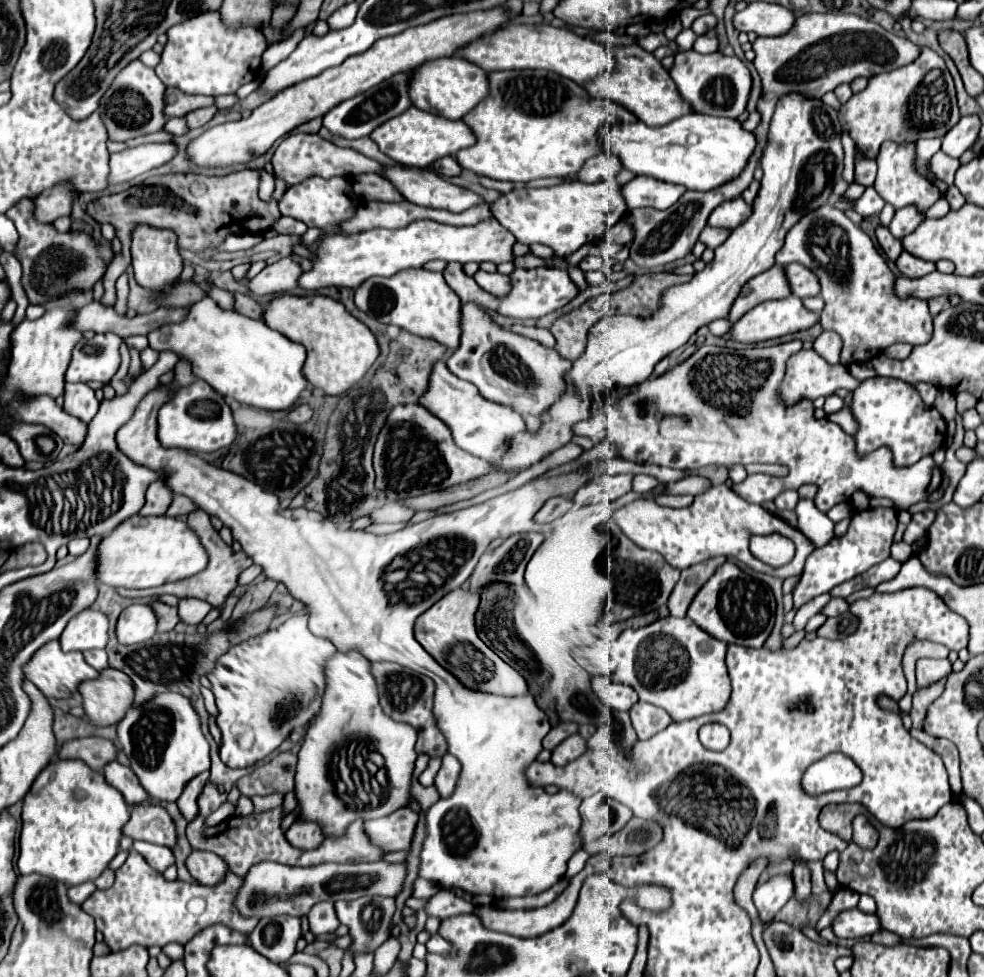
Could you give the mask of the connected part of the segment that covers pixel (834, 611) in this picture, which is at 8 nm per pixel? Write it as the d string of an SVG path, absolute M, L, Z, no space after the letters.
M830 599L820 613L826 617L836 617L836 615L842 615L844 611L848 611L848 603L844 599Z

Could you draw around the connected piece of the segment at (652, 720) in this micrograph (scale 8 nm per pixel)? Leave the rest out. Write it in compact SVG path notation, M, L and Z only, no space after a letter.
M638 701L634 703L634 707L630 707L630 721L638 739L650 739L658 731L666 729L672 719L660 707Z

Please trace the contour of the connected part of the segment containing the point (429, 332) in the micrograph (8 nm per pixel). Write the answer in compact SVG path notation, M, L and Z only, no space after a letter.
M424 269L398 271L392 277L374 277L356 289L354 303L366 315L378 319L380 323L392 323L412 335L426 337L448 347L450 353L458 349L460 339L460 299L450 291L442 273L432 273Z

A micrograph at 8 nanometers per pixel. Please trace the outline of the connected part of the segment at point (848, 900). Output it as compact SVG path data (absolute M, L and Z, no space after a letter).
M840 889L840 891L832 897L832 901L830 901L830 905L828 905L828 909L826 909L826 913L818 919L816 931L820 933L820 929L828 927L830 921L832 921L840 911L844 911L844 909L854 909L854 907L858 905L858 899L860 899L858 893L854 893L854 891L850 891L850 889Z

